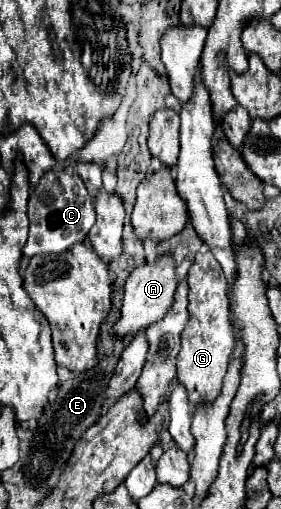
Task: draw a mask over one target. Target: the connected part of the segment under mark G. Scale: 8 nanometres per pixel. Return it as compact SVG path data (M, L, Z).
M196 253L188 269L188 313L190 319L180 335L182 349L178 353L176 377L184 383L192 405L196 401L208 401L220 393L220 377L224 377L224 365L234 349L234 327L230 321L230 303L226 297L228 283L218 261L212 253Z

